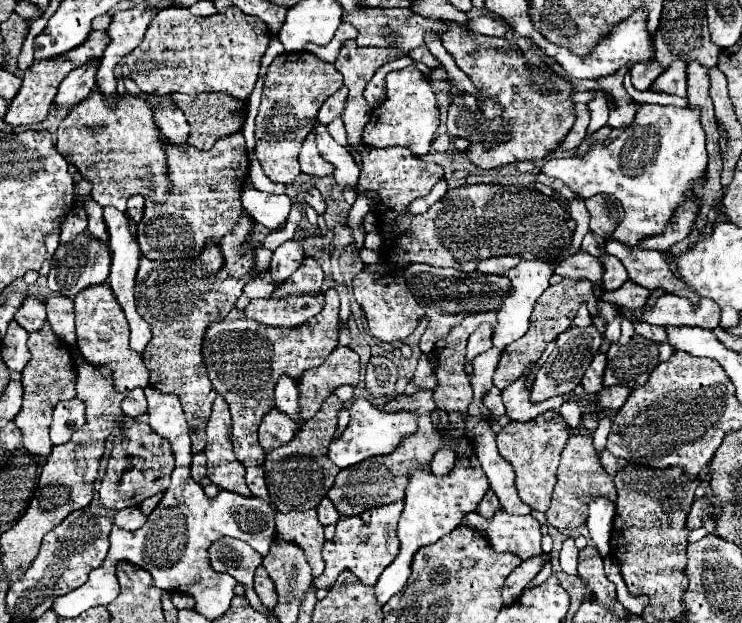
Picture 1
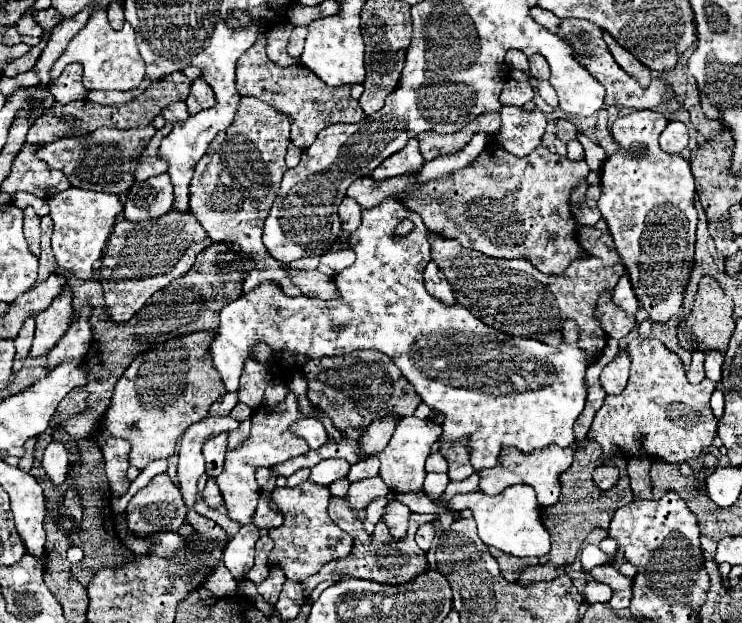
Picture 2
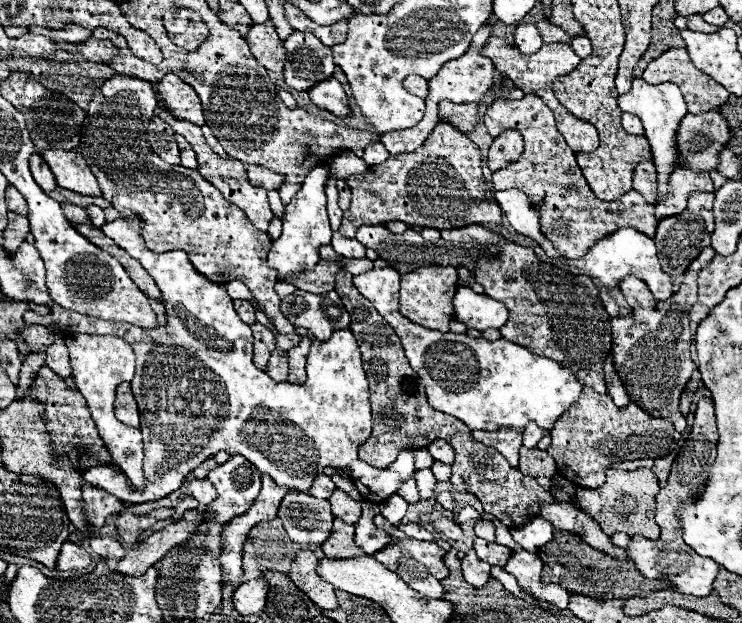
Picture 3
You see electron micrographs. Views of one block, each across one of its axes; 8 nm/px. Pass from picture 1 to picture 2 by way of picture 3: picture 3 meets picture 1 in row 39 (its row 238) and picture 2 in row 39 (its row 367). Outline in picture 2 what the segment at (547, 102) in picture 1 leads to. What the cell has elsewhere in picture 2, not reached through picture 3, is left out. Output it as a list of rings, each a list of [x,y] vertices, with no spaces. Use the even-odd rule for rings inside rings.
[[[534,6],[530,10],[530,16],[542,24],[546,30],[550,30],[552,34],[560,36],[562,40],[566,40],[572,50],[574,50],[574,56],[576,60],[580,60],[580,64],[606,88],[606,104],[608,106],[626,106],[626,108],[632,108],[632,110],[654,110],[656,106],[668,102],[674,94],[674,90],[668,86],[668,82],[660,76],[660,78],[652,78],[650,86],[644,88],[644,92],[640,92],[640,84],[634,82],[618,64],[616,60],[612,58],[610,50],[606,48],[606,42],[602,38],[602,30],[594,24],[594,22],[588,22],[588,20],[578,20],[578,18],[558,18],[556,14],[548,12],[548,10],[542,10],[538,6]]]

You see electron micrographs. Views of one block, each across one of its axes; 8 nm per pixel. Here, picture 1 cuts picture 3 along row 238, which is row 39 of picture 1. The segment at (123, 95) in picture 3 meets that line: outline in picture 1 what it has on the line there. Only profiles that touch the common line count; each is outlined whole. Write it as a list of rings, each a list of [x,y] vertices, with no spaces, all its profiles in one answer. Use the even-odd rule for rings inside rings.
[[[168,8],[152,20],[146,38],[134,52],[124,56],[124,64],[132,70],[132,80],[144,94],[182,92],[198,96],[202,92],[222,92],[236,100],[248,100],[268,42],[268,26],[236,8],[208,18],[194,16],[186,8]]]

